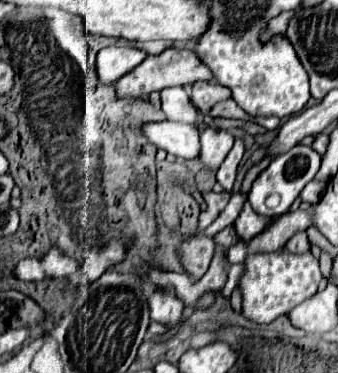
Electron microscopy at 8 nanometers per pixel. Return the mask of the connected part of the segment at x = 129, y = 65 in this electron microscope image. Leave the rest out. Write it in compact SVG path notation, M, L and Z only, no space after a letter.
M118 40L112 46L106 46L98 52L96 64L98 64L98 76L104 84L112 84L120 80L124 74L132 72L142 60L146 58L146 52L136 48L130 42Z

